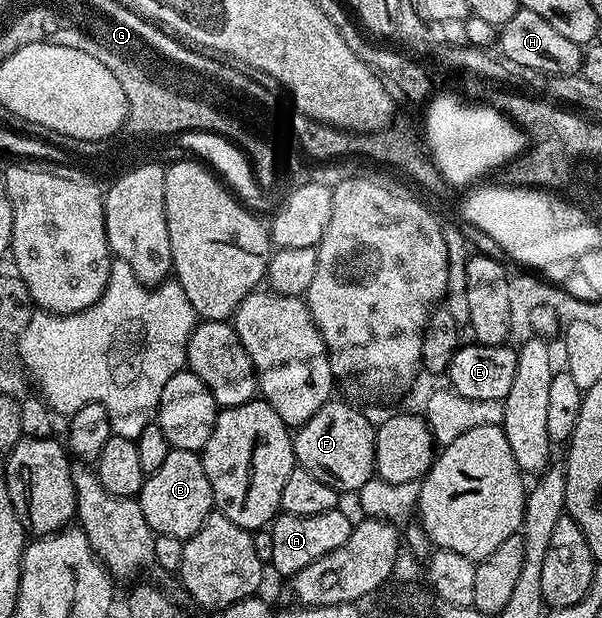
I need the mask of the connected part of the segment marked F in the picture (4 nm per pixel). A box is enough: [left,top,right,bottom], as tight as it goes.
[292,398,376,492]

